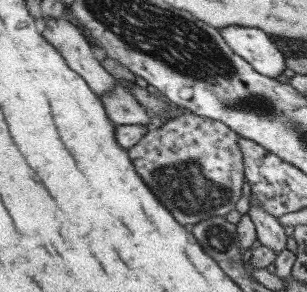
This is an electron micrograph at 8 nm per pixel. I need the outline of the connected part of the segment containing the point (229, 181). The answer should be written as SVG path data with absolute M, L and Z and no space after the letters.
M183 113L161 122L161 127L151 127L138 143L127 148L126 155L135 167L135 173L149 187L149 192L171 213L171 217L186 227L210 217L224 217L234 209L243 185L244 169L238 136L221 121L195 114Z

